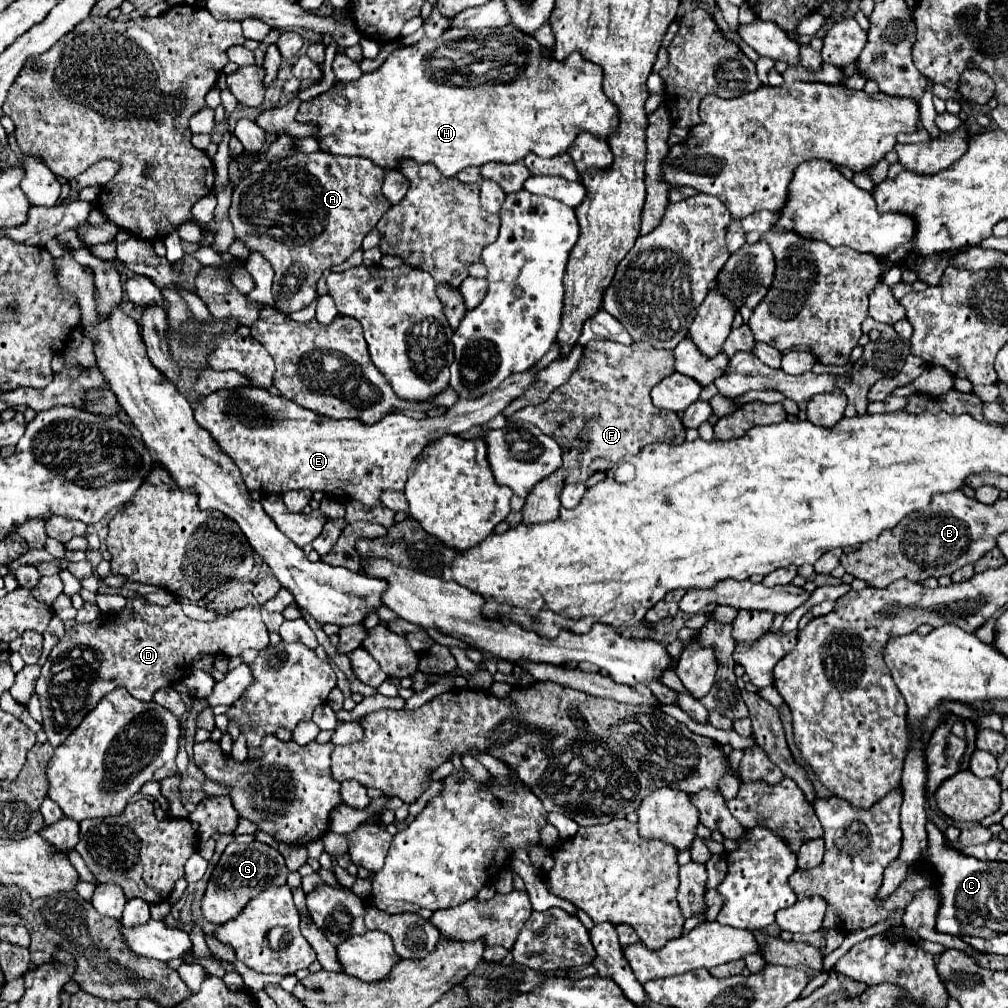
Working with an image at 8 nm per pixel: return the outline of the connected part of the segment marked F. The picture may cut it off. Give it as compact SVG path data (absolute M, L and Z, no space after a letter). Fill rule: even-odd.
M591 341L585 345L585 355L565 385L555 389L545 403L519 409L511 417L537 425L563 449L563 465L527 497L523 525L555 519L561 509L559 495L563 487L573 481L587 481L595 471L601 471L601 463L611 467L621 457L637 455L645 445L655 441L683 441L683 431L673 431L685 429L681 419L675 419L671 411L659 411L649 397L651 387L673 371L673 351L655 349L649 343L625 347L611 341Z

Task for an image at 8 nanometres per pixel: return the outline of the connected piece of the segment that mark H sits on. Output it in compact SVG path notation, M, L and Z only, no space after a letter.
M507 25L507 39L501 39L495 29L489 29L489 31L447 29L435 41L421 39L419 43L415 43L411 47L399 47L373 73L365 73L365 75L361 75L361 79L357 79L353 83L337 81L337 83L333 83L333 87L329 91L321 93L319 97L315 97L311 101L305 101L299 107L297 119L301 123L315 123L315 125L319 125L317 141L319 141L321 149L327 151L327 153L371 157L377 165L381 165L381 167L389 165L391 169L395 169L401 159L411 157L417 163L433 163L445 177L453 177L457 171L461 171L461 169L465 169L469 165L479 167L479 165L489 163L489 161L513 163L513 161L521 161L529 153L535 153L539 157L553 157L553 155L567 153L571 149L571 145L575 143L575 139L579 137L579 133L583 133L583 131L587 131L587 133L591 133L591 135L595 135L599 139L607 139L617 129L617 115L619 115L619 111L617 111L615 103L611 103L611 99L607 99L605 93L603 93L603 87L601 87L601 67L599 65L583 59L583 55L579 55L579 51L571 53L563 61L557 61L553 57L553 49L543 49L543 45L539 45L537 39L525 35L523 31L517 31L513 25Z

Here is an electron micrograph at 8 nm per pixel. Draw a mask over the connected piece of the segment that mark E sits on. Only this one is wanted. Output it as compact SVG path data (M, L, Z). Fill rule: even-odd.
M537 369L511 375L493 393L475 401L459 399L445 415L413 419L391 413L381 423L359 423L355 419L327 419L305 407L297 407L283 395L271 395L263 387L235 387L215 391L199 401L195 421L205 427L221 449L237 463L249 491L281 493L309 489L335 495L345 501L361 501L375 507L383 491L403 491L407 471L423 447L447 433L463 433L483 425L501 413L511 401L521 397L535 383Z

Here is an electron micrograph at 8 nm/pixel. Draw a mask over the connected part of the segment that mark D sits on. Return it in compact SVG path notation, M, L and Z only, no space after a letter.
M135 593L133 597L127 597L127 605L113 615L113 621L111 615L101 615L91 623L75 623L59 641L59 653L49 655L47 663L41 667L41 677L35 687L41 697L43 731L47 733L49 743L53 747L59 747L69 737L69 733L83 721L83 717L101 701L101 697L113 691L115 687L127 687L133 697L141 701L151 701L157 689L181 683L191 673L191 663L197 655L237 657L245 649L267 649L267 645L269 631L261 619L259 605L245 605L243 609L221 615L211 623L203 623L187 617L179 601L161 607L147 603L143 595Z

